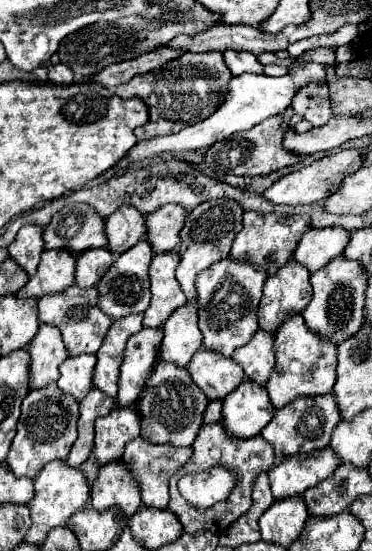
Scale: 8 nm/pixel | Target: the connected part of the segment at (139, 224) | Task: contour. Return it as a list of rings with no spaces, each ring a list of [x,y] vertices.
[[[121,206],[105,220],[105,234],[107,234],[107,248],[113,256],[127,252],[145,236],[145,216],[133,206]]]

